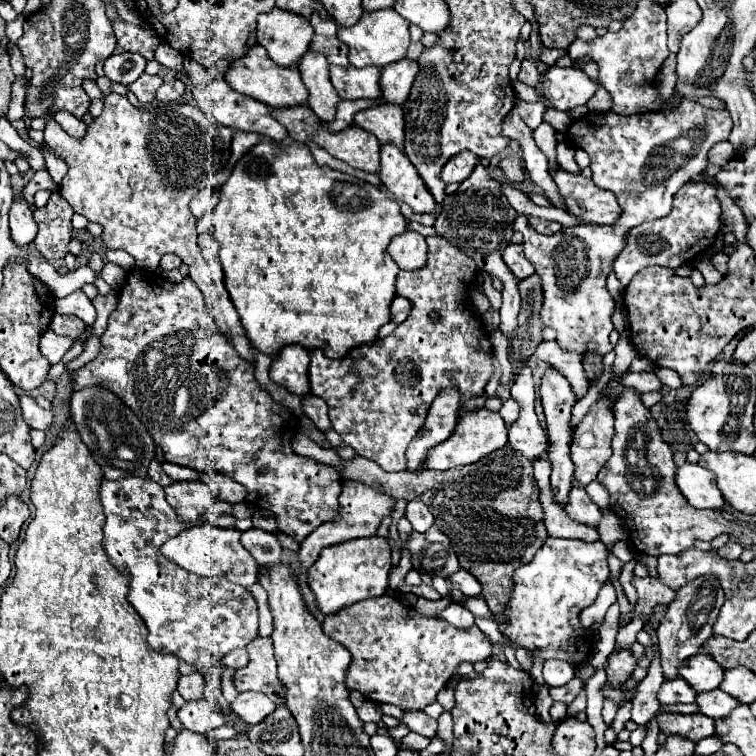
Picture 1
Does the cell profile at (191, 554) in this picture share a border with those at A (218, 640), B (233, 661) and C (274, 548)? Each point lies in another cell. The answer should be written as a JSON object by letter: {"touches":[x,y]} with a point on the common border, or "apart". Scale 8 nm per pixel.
{"A":{"touches":[192,572]},"B":"apart","C":{"touches":[248,551]}}

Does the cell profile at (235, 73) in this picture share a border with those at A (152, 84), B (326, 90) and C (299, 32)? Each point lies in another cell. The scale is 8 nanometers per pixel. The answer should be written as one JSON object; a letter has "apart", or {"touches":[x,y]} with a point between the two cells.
{"A":"apart","B":{"touches":[303,84]},"C":{"touches":[272,59]}}

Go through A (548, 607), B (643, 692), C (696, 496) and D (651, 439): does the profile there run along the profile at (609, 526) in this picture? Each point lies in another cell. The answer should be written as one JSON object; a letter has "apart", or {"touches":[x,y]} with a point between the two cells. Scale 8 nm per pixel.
{"A":{"touches":[604,544]},"B":"apart","C":"apart","D":{"touches":[622,522]}}

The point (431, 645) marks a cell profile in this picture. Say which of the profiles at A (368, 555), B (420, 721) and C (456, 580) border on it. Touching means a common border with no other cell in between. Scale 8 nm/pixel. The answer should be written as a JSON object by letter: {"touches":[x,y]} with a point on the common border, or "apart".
{"A":{"touches":[355,603]},"B":{"touches":[413,709]},"C":"apart"}

